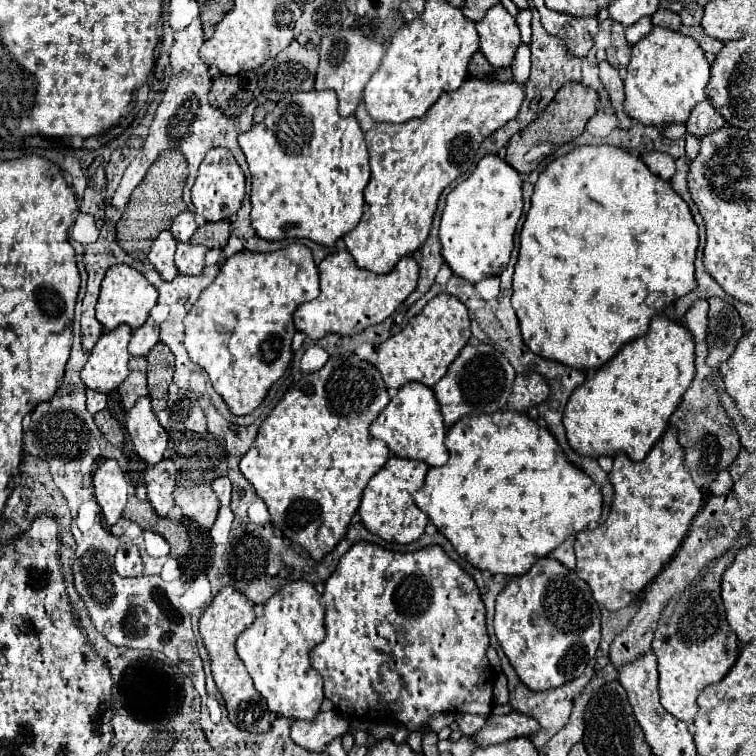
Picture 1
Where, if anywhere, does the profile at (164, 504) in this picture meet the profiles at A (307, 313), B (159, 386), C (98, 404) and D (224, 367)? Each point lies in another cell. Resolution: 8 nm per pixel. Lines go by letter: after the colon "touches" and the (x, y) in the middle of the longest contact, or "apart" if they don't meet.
A: apart
B: apart
C: apart
D: apart

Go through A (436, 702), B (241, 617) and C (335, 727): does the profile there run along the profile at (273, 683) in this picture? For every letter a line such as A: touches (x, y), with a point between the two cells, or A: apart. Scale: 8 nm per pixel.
A: touches (319, 643)
B: touches (248, 671)
C: touches (305, 720)

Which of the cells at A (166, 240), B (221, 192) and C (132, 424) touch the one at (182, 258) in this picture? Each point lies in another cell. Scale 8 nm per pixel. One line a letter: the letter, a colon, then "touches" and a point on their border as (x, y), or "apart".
A: touches (173, 258)
B: apart
C: apart

